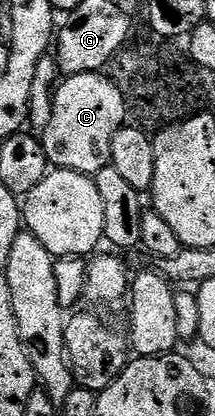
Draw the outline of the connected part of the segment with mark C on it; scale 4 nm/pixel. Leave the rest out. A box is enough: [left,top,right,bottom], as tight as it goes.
[42,72,129,175]

